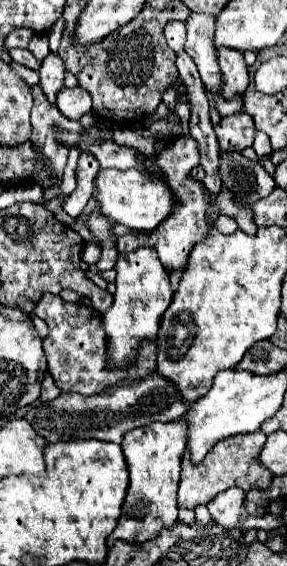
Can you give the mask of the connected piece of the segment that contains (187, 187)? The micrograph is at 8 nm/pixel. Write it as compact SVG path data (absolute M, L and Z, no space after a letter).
M180 137L176 139L170 147L166 147L160 157L154 159L154 163L166 173L164 175L164 181L168 183L168 187L174 191L174 195L178 197L178 203L174 207L174 213L166 219L166 223L162 223L158 229L150 231L150 235L122 235L118 237L118 251L120 253L130 253L130 251L136 251L138 247L154 247L160 261L166 265L166 269L170 273L174 271L180 271L180 267L188 261L188 253L192 251L192 247L200 241L204 241L204 237L208 235L208 223L206 223L206 209L210 205L218 207L220 215L230 215L238 221L240 229L244 229L246 233L256 233L256 225L252 221L252 213L248 207L238 207L238 203L234 203L234 193L228 191L228 187L222 187L220 195L210 195L204 185L200 181L194 181L188 173L194 165L200 163L200 153L198 153L198 145L192 137Z

